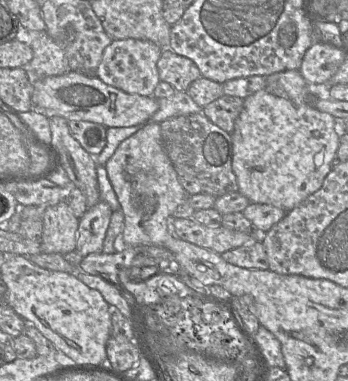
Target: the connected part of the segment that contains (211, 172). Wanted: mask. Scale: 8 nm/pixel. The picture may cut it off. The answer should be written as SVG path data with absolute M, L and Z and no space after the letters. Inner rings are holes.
M203 112L172 117L159 124L163 147L188 195L205 193L218 198L239 190L232 169L231 134L211 122Z

